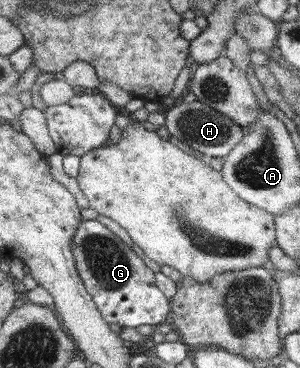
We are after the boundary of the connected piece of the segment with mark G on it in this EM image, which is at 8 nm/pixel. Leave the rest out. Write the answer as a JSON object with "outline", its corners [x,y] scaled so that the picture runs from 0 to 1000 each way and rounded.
{"outline":[[[323,592],[273,603],[243,655],[243,685],[263,747],[360,878],[460,891],[473,880],[513,886],[570,870],[570,815],[523,772],[520,745],[420,655]]]}

